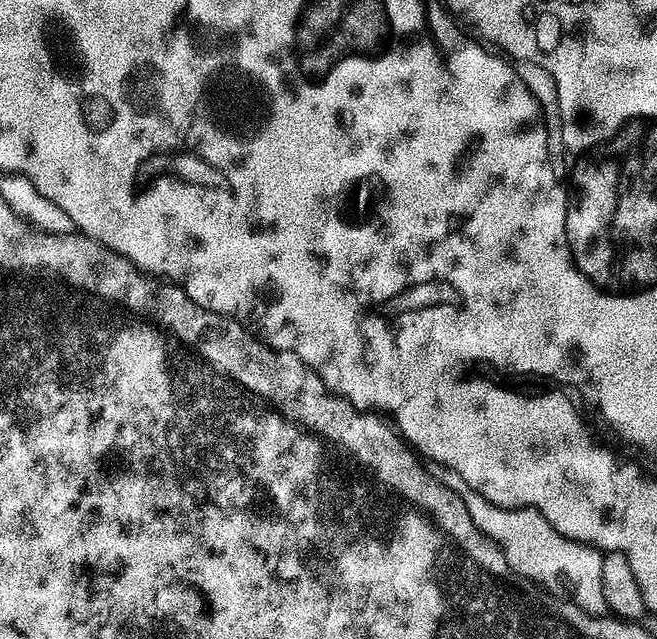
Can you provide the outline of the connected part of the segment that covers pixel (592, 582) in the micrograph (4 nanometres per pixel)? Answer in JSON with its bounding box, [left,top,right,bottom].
[434,467,608,616]

